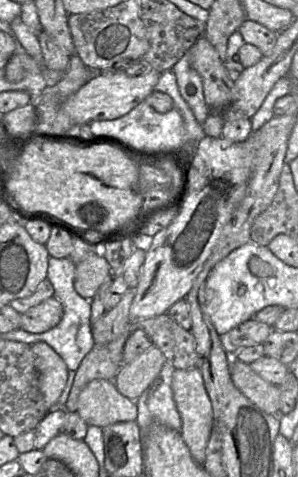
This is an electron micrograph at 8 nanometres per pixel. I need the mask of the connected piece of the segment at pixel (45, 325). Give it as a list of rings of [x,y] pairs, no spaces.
[[[50,297],[21,314],[20,329],[29,333],[44,333],[54,328],[62,316],[61,303],[54,297]]]

